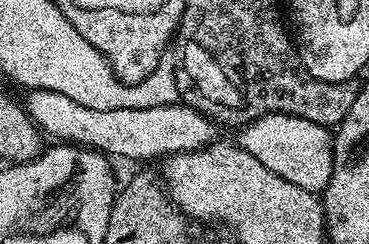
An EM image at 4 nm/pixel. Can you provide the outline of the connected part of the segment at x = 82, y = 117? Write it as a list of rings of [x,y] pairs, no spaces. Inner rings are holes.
[[[32,88],[26,95],[25,111],[35,121],[36,128],[48,137],[52,136],[52,141],[70,142],[81,148],[93,148],[111,158],[120,156],[123,160],[147,160],[157,157],[160,159],[179,152],[195,152],[199,148],[207,147],[216,137],[214,123],[182,102],[159,107],[93,110],[93,106],[81,106],[81,102],[73,102],[73,98],[65,98],[65,94],[57,94],[55,90]]]

